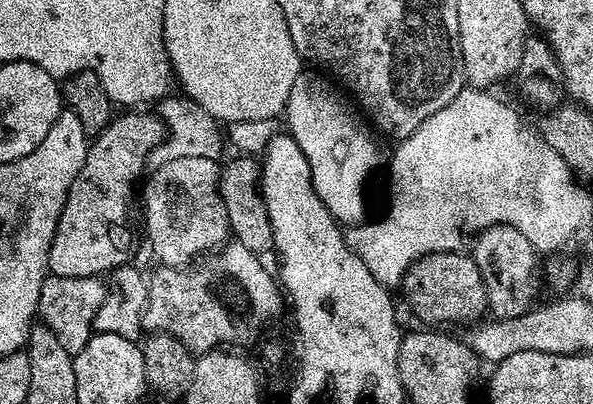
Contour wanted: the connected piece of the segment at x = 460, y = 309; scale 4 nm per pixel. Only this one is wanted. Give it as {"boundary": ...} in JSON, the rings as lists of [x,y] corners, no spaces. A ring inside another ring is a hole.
{"boundary":[[[465,252],[428,254],[426,258],[418,258],[401,279],[400,289],[405,290],[414,316],[421,321],[418,323],[429,328],[469,328],[481,322],[489,309],[483,277],[473,257]]]}

